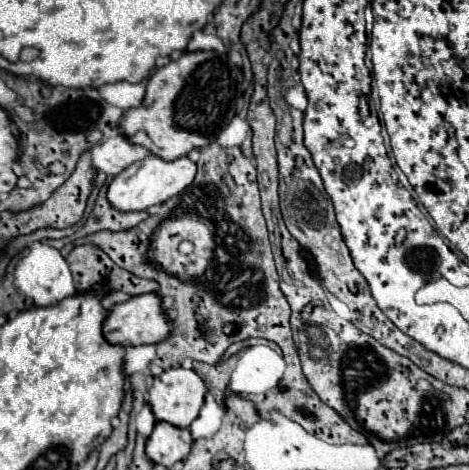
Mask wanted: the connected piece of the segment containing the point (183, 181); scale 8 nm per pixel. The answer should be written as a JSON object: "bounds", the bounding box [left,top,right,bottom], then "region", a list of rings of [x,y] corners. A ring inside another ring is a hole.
{"bounds":[106,155,196,211],"region":[[[148,155],[142,161],[136,161],[132,165],[128,165],[122,173],[118,173],[106,191],[106,199],[108,203],[118,209],[118,211],[144,211],[152,205],[164,203],[170,197],[178,195],[180,191],[184,191],[196,175],[196,163],[192,163],[188,157],[180,157],[174,161],[164,161],[160,157]]]}

